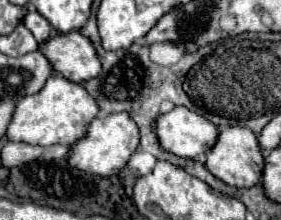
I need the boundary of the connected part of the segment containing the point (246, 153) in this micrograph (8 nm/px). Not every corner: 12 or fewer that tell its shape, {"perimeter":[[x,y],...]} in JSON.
{"perimeter":[[248,127],[220,131],[204,165],[232,187],[260,183],[262,151]]}

